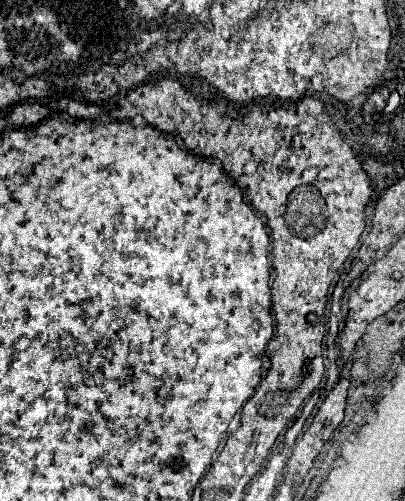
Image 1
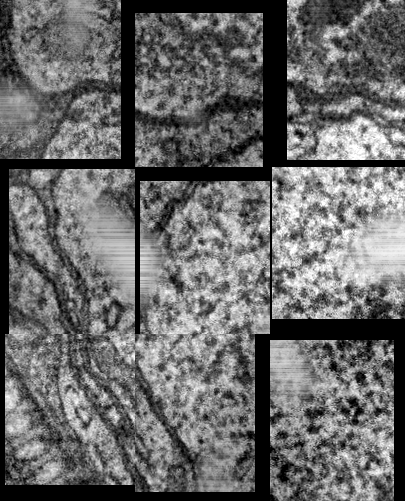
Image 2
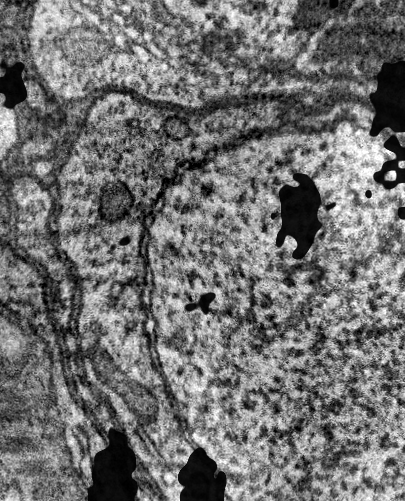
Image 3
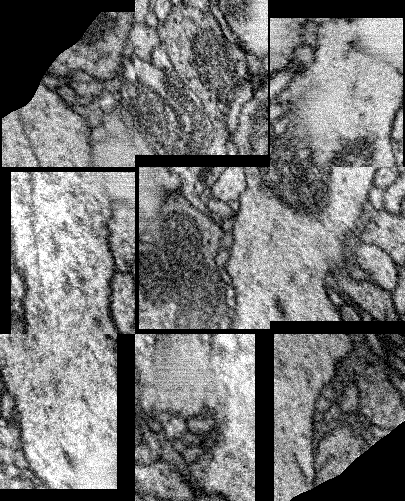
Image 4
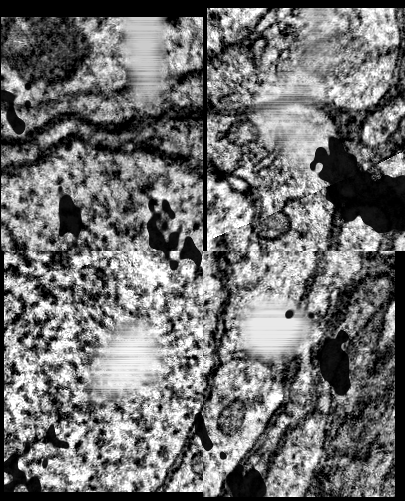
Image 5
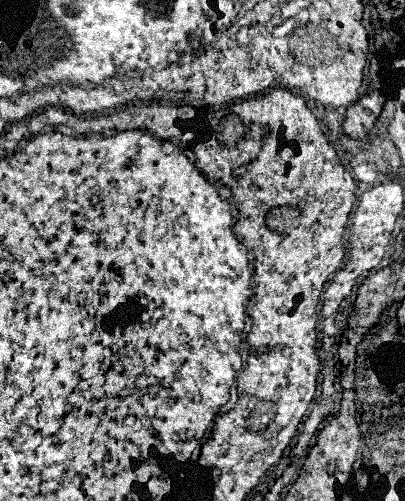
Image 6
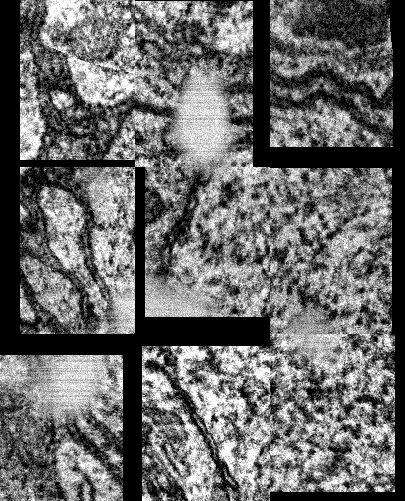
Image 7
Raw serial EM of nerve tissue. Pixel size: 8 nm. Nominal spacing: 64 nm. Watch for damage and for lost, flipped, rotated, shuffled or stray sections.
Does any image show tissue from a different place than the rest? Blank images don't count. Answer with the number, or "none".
4

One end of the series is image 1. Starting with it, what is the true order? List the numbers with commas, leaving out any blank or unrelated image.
1, 2, 3, 7, 6, 5

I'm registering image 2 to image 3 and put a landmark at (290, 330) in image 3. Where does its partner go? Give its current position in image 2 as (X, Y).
(296, 310)

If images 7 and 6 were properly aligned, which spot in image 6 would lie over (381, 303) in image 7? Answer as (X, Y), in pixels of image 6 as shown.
(21, 304)

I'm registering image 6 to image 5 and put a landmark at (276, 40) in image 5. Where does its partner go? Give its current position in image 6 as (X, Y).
(265, 18)

